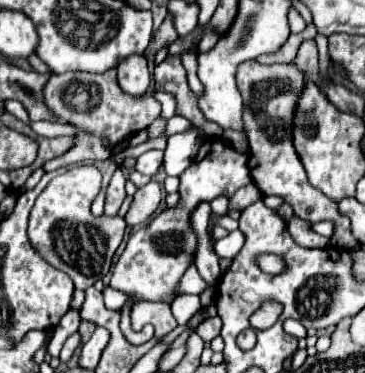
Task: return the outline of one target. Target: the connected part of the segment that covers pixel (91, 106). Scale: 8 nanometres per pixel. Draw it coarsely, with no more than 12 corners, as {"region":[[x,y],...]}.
{"region":[[51,74],[43,100],[77,128],[45,172],[107,160],[161,114],[105,74]]}

